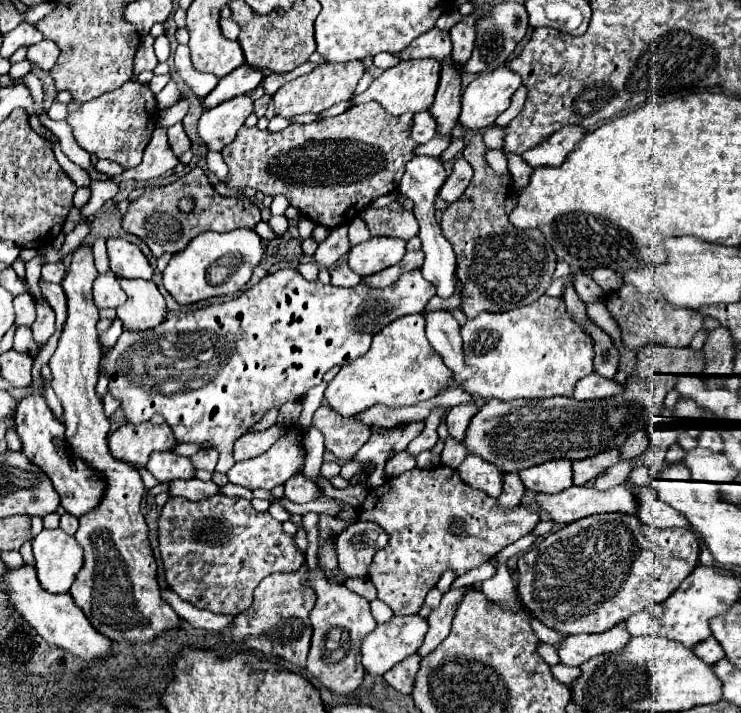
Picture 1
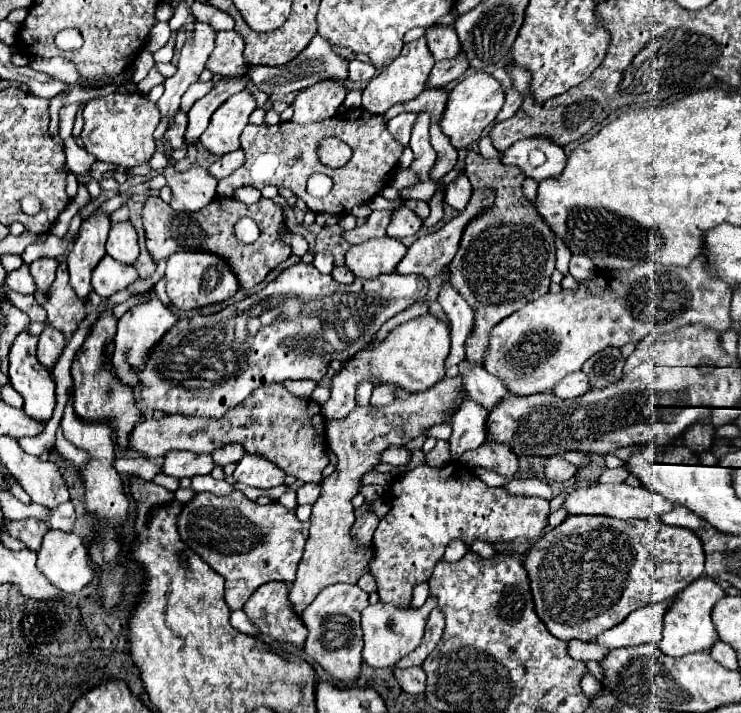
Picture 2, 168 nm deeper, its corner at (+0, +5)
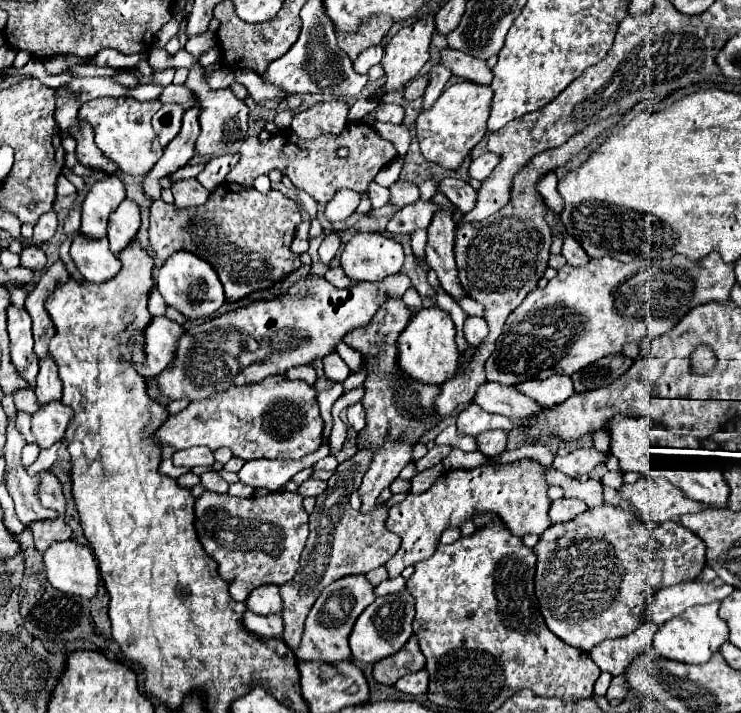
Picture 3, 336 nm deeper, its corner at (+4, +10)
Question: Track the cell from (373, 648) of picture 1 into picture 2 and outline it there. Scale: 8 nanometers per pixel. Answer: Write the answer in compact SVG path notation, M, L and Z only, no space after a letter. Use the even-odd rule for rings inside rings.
M378 602L376 606L368 606L362 612L362 632L364 632L362 660L372 668L392 668L400 658L410 654L420 644L430 610L432 608L428 606L428 602L418 610L402 610L382 602Z

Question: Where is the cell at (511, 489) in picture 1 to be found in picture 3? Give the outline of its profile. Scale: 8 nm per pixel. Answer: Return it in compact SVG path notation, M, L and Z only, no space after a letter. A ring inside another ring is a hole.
M506 431L480 433L480 437L476 437L476 443L486 457L496 457L502 451L506 451Z

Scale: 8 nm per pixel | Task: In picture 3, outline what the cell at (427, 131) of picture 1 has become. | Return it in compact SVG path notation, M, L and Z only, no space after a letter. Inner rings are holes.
M386 103L386 105L378 105L374 111L366 113L360 121L364 121L366 125L374 125L376 121L382 121L382 123L394 123L394 125L400 125L404 119L404 109L400 105L394 105L394 103Z

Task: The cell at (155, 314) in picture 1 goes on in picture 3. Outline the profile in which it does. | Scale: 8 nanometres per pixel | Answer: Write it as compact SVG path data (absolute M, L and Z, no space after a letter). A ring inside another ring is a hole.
M154 317L146 327L146 363L136 365L136 371L146 379L158 377L174 361L182 335L182 325L170 321L168 317Z

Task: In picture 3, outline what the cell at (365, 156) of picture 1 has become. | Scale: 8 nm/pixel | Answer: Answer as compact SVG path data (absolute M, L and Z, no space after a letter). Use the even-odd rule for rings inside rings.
M352 121L346 125L342 135L332 137L332 135L322 135L314 141L300 141L296 139L294 143L294 131L282 129L274 133L274 137L262 145L258 137L248 137L240 145L240 161L238 165L228 173L228 181L238 183L238 185L252 185L252 181L258 175L270 173L272 169L280 169L284 175L290 177L292 185L306 191L316 203L326 205L336 191L340 189L352 189L358 193L364 193L378 171L392 163L396 159L396 149L390 141L382 139L370 125L364 125L360 121ZM336 147L348 147L348 157L342 159L336 155Z

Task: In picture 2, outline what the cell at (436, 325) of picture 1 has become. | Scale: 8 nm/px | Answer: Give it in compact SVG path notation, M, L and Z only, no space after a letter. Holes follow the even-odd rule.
M468 358L460 360L458 372L462 376L462 386L470 400L480 402L486 410L490 410L496 402L500 402L504 396L508 396L508 390L500 382L500 378L488 374L480 364L470 362Z

